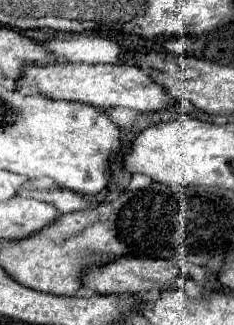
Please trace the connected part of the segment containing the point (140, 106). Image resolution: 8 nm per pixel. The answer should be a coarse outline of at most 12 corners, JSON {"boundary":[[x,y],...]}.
{"boundary":[[56,63],[18,85],[140,113],[176,103],[136,65]]}

